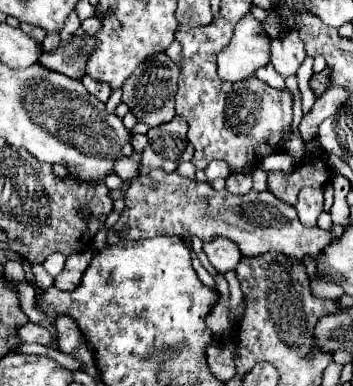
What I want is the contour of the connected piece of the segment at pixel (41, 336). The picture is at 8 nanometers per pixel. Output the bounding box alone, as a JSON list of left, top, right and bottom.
[16,322,52,346]

